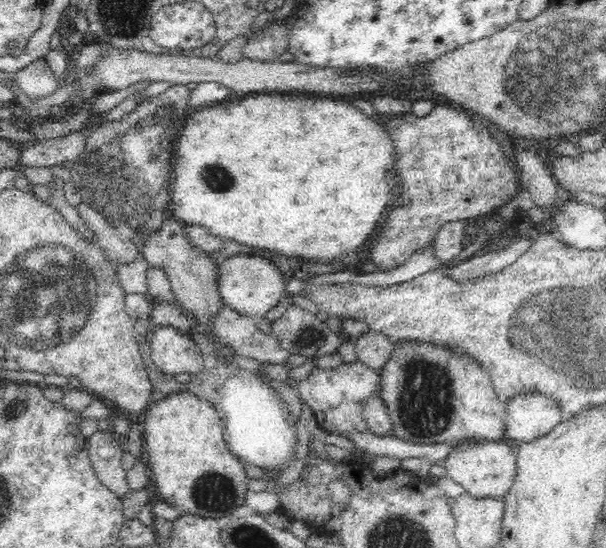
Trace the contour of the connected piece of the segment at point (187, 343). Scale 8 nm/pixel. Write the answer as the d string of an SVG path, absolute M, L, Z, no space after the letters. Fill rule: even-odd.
M151 327L147 340L153 364L165 375L186 378L208 365L193 338L176 327Z

